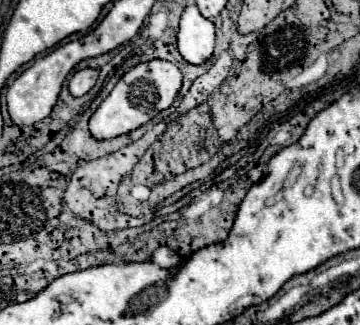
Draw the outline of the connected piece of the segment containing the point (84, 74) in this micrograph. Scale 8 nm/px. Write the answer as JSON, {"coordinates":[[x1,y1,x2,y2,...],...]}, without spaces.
{"coordinates":[[82,69,82,71,76,71,72,75,72,79,68,81,68,89,72,93,72,97,82,97,86,95,94,83,98,79,98,71,96,69]]}

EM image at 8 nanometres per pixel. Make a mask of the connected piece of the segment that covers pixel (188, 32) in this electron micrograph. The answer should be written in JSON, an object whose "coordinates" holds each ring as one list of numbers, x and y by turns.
{"coordinates":[[188,5,180,17,178,51,184,61,202,65,214,51,214,23,202,17,196,5]]}

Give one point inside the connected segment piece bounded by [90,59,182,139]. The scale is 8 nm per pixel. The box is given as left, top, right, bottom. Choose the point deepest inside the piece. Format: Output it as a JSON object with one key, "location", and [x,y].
{"location":[149,88]}

